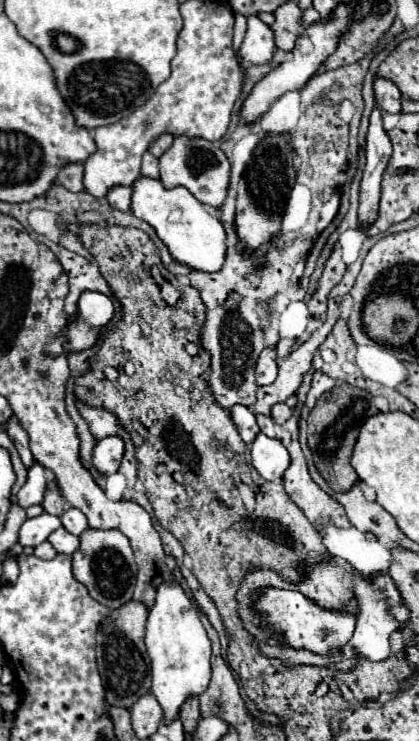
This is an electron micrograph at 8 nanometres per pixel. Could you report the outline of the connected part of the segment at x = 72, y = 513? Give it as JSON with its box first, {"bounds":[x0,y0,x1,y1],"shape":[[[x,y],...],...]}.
{"bounds":[61,508,87,536],"shape":[[[69,508],[61,516],[61,522],[63,522],[65,530],[71,532],[71,534],[75,534],[75,536],[79,536],[83,530],[87,530],[87,518],[85,518],[85,514],[79,512],[79,510],[75,510],[75,508]]]}

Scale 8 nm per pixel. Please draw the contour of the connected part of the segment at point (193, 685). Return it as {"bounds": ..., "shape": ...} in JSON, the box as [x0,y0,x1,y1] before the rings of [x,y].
{"bounds":[145,582,211,722],"shape":[[[163,582],[157,586],[155,604],[149,608],[147,626],[145,626],[145,644],[151,658],[151,676],[157,702],[161,704],[165,718],[171,722],[183,700],[193,694],[201,694],[211,678],[211,640],[201,624],[199,610],[179,586],[179,582]]]}

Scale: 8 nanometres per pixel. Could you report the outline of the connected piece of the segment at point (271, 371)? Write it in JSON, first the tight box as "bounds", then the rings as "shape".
{"bounds":[255,348,277,386],"shape":[[[267,348],[267,350],[263,350],[263,352],[259,354],[255,374],[257,374],[257,386],[269,386],[269,384],[275,382],[275,378],[277,378],[275,350]]]}

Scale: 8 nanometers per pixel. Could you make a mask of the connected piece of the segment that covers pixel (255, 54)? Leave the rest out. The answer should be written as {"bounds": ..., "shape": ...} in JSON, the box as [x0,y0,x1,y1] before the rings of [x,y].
{"bounds":[239,16,275,64],"shape":[[[247,16],[247,34],[239,48],[239,56],[249,64],[265,64],[275,54],[273,30],[263,24],[257,16]]]}

